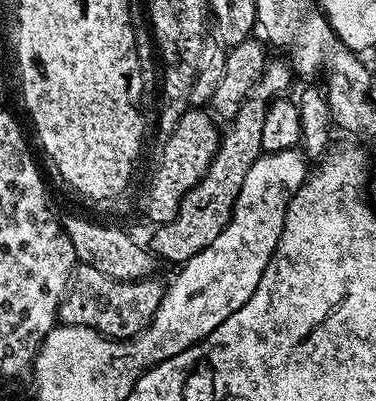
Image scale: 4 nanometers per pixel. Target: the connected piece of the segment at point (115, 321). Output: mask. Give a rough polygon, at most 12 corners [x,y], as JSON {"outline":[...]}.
{"outline":[[79,263],[58,307],[64,324],[133,340],[164,284],[113,280]]}

